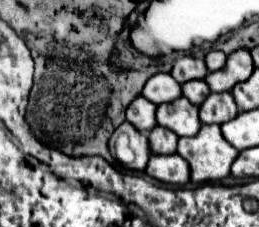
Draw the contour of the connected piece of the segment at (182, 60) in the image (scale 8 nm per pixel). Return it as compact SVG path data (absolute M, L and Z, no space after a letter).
M180 56L174 60L172 72L170 72L180 84L184 84L186 80L194 80L194 78L204 78L208 74L208 68L204 64L204 60L194 58L194 56Z

